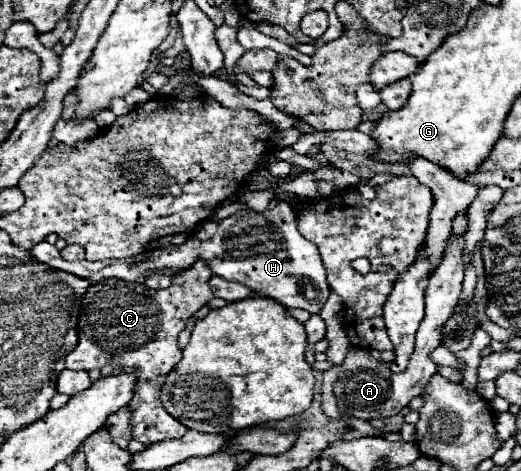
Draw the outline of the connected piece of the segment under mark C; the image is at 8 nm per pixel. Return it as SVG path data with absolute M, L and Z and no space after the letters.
M195 263L191 269L183 271L181 275L173 277L171 287L167 289L149 289L145 285L131 285L131 283L119 283L119 281L107 281L107 283L97 283L91 285L87 289L87 295L83 295L83 303L81 303L81 317L79 317L79 343L77 347L67 355L65 359L65 367L67 369L81 369L81 371L91 371L91 369L99 369L103 367L107 361L111 361L115 365L115 371L129 371L133 369L139 379L137 379L137 389L135 389L135 397L131 399L129 407L133 409L133 439L141 441L143 445L149 443L157 443L163 439L175 439L175 437L183 437L185 435L185 427L183 423L179 423L177 419L173 419L161 405L161 397L159 391L165 383L167 373L181 361L181 351L177 347L177 337L179 333L185 329L185 323L209 301L213 299L209 287L207 287L207 279L211 277L211 271L207 267L207 263Z

